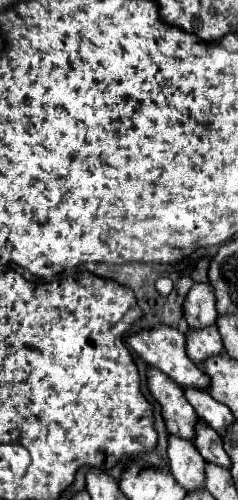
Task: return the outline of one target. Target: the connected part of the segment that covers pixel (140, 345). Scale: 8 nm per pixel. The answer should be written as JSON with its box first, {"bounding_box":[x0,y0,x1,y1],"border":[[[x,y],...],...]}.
{"bounding_box":[127,326,211,390],"border":[[[157,326],[153,330],[143,330],[139,334],[133,334],[127,338],[127,344],[149,364],[159,368],[163,374],[167,374],[171,380],[175,380],[181,388],[197,388],[197,390],[207,390],[211,380],[209,376],[199,370],[187,356],[185,350],[185,334],[177,328],[169,328],[169,326]]]}

